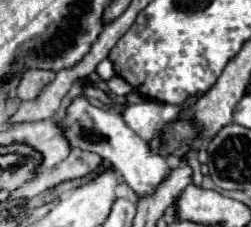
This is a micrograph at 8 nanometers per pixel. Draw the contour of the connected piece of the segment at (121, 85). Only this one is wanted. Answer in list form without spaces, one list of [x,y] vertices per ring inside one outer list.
[[[118,75],[113,76],[108,82],[110,91],[119,96],[127,95],[133,87]]]

